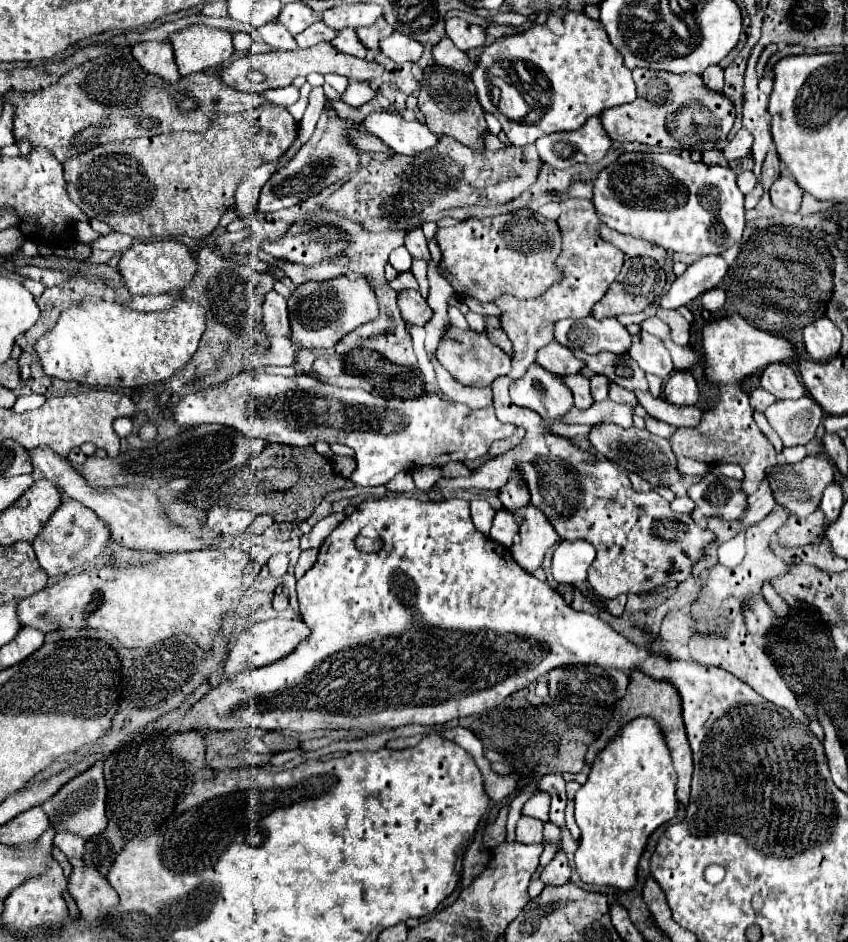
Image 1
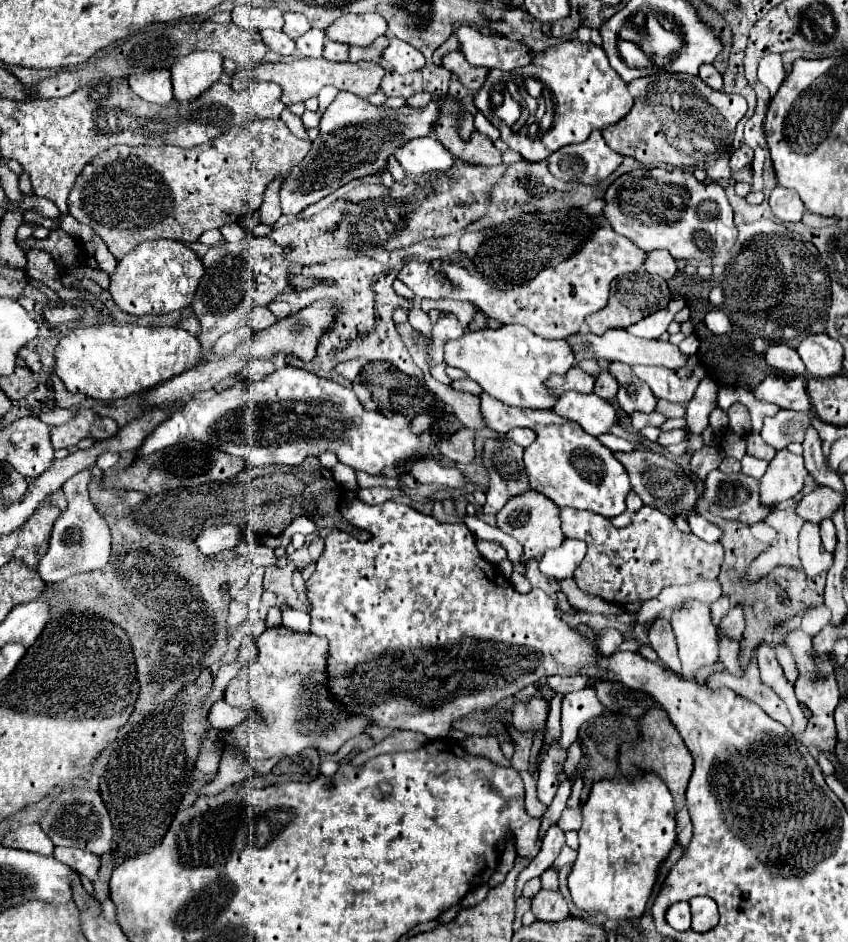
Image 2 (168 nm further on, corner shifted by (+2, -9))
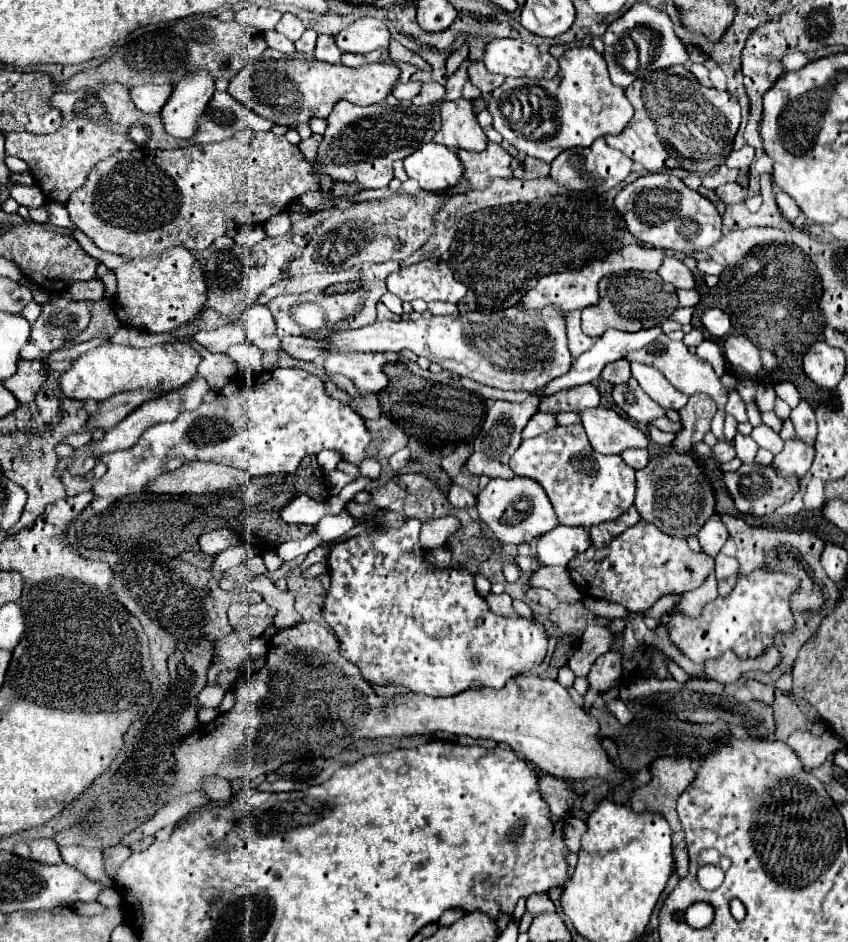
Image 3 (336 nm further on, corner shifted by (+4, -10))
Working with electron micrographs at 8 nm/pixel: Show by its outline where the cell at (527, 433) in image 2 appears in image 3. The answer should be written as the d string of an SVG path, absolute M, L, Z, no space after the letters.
M537 412L537 414L529 420L529 424L525 426L525 430L523 430L523 440L533 438L533 436L539 436L539 434L543 434L543 432L549 432L549 430L553 430L555 426L559 426L555 414Z

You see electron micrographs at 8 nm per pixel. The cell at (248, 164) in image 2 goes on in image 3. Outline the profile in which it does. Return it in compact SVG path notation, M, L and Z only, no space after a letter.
M241 130L229 140L217 144L117 152L111 158L101 160L91 170L87 182L69 196L67 210L75 228L85 232L101 250L115 252L125 258L137 258L159 256L173 246L183 246L191 252L205 250L227 230L263 224L267 218L279 214L291 200L309 190L321 190L319 176L313 174L311 164L297 146L289 144L285 136L275 136L273 132Z

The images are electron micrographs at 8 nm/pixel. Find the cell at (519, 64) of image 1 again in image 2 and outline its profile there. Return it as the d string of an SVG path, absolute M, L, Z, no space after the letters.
M579 39L547 47L543 53L533 55L531 63L523 69L491 69L487 81L475 95L477 111L483 113L499 129L501 139L527 161L545 161L549 153L555 153L565 145L583 143L593 129L603 129L625 117L631 111L631 105L633 97L627 91L627 83L615 73L615 69L611 69L603 47Z

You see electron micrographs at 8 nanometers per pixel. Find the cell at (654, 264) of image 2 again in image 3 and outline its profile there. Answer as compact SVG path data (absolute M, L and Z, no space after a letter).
M675 256L665 258L665 262L663 262L661 270L659 270L659 276L665 282L671 282L675 288L683 288L683 290L693 290L695 288L693 272Z

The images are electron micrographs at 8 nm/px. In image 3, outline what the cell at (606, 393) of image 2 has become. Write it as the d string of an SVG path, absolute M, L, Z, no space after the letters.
M621 358L621 360L615 360L611 364L607 364L601 372L601 378L607 380L609 384L617 386L617 384L625 384L629 378L631 378L631 366L629 366L629 360Z

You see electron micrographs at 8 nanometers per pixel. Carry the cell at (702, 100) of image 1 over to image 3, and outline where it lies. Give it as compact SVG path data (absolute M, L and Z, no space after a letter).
M669 66L637 78L625 94L635 108L633 118L617 136L605 136L605 142L625 152L633 162L649 172L683 168L707 174L727 160L741 122L737 98L729 92L705 88L685 66Z

